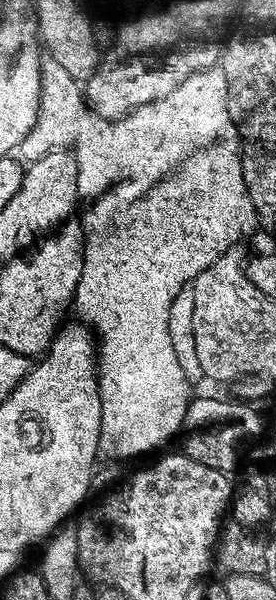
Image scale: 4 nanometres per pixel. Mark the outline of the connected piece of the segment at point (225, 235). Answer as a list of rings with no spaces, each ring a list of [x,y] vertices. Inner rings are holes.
[[[49,58],[44,59],[41,66],[41,98],[39,99],[37,122],[33,130],[25,134],[22,147],[31,148],[30,155],[35,158],[56,150],[70,150],[75,153],[83,226],[83,265],[73,304],[76,309],[79,307],[80,317],[78,316],[78,319],[97,333],[97,367],[99,369],[99,393],[101,394],[99,451],[111,460],[127,460],[130,456],[143,456],[146,452],[158,453],[168,447],[166,444],[174,436],[176,439],[182,433],[183,419],[193,396],[187,376],[191,380],[200,379],[203,376],[201,362],[197,362],[197,345],[193,342],[193,294],[191,292],[181,294],[181,298],[177,298],[177,294],[182,288],[188,287],[197,278],[197,274],[201,274],[201,270],[211,266],[221,254],[234,247],[242,236],[249,235],[257,228],[253,202],[249,202],[249,190],[245,186],[245,178],[241,178],[239,129],[227,109],[227,87],[223,69],[219,66],[212,66],[200,72],[194,72],[189,78],[185,78],[175,90],[169,90],[169,94],[148,104],[137,106],[137,110],[123,113],[123,117],[119,120],[108,120],[106,115],[100,114],[88,104],[80,81],[65,74],[65,69],[59,63]]]

